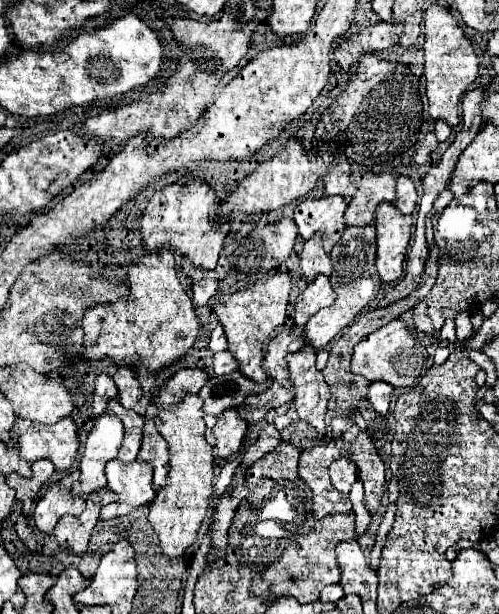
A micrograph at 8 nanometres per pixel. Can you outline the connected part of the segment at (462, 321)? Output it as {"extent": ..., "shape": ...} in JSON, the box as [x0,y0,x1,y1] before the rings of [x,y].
{"extent":[455,313,474,341],"shape":[[[458,313],[455,319],[456,337],[459,341],[468,340],[474,332],[468,313]]]}

